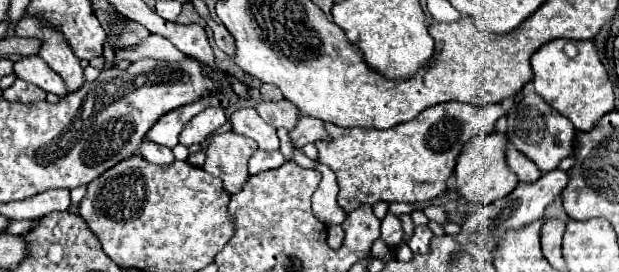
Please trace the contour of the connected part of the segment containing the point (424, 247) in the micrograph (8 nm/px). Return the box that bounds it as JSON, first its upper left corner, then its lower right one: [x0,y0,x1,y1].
[408,225,432,253]

